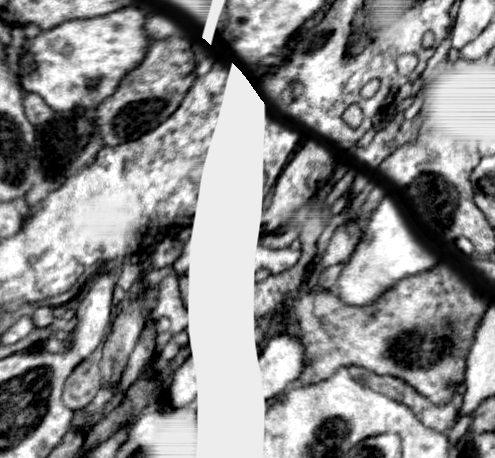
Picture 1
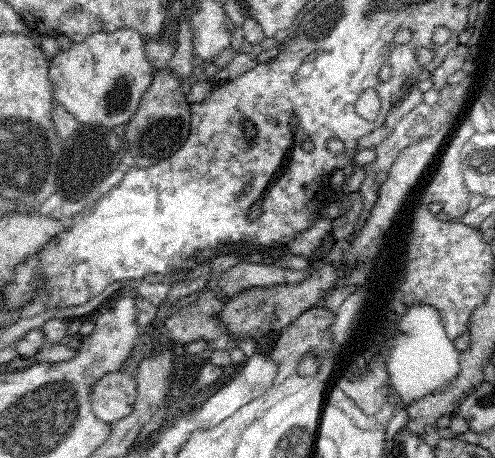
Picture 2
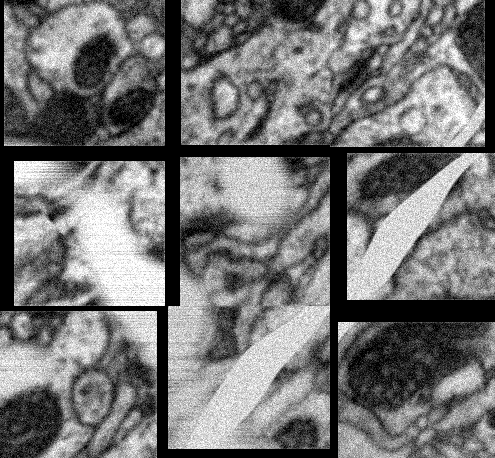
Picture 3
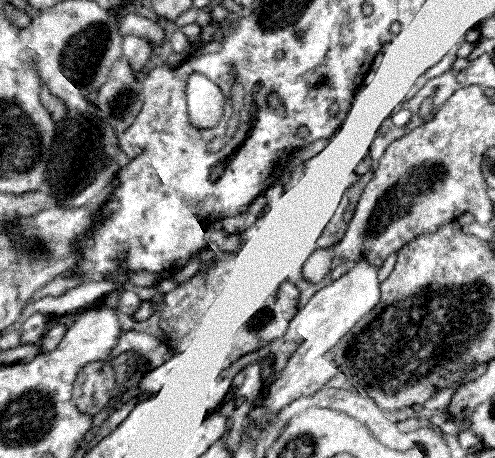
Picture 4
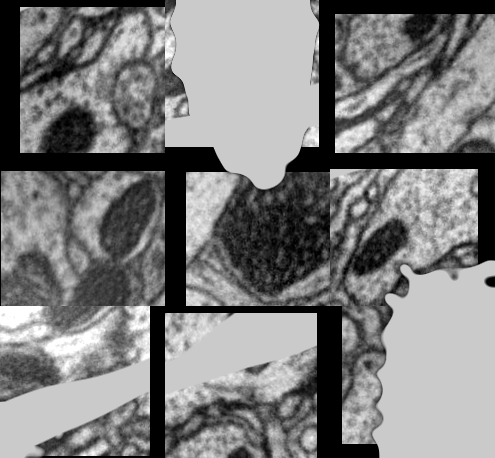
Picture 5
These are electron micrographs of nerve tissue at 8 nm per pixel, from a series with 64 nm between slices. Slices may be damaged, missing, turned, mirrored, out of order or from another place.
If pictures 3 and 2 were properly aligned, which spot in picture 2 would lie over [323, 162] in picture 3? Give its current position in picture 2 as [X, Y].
[360, 190]

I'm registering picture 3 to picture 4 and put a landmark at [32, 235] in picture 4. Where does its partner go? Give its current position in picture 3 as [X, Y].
[36, 234]

